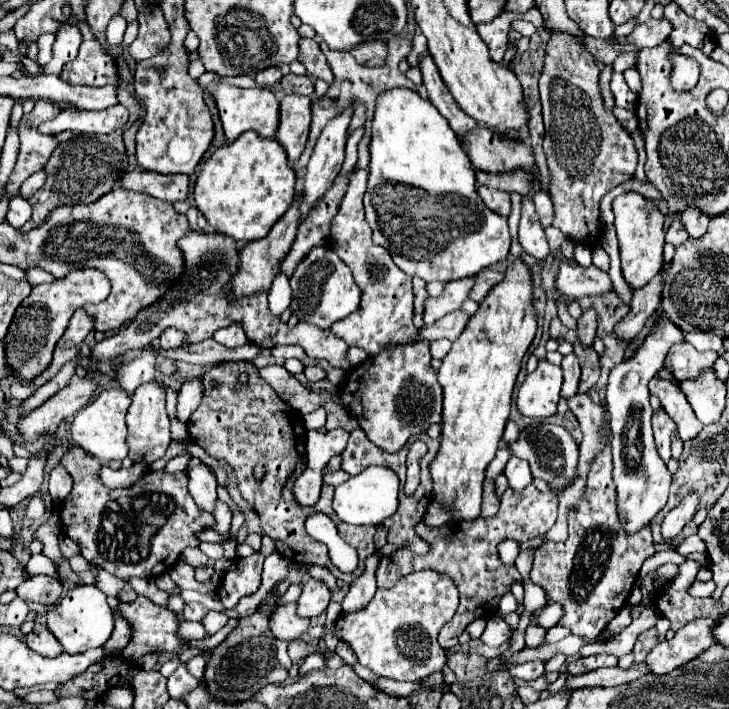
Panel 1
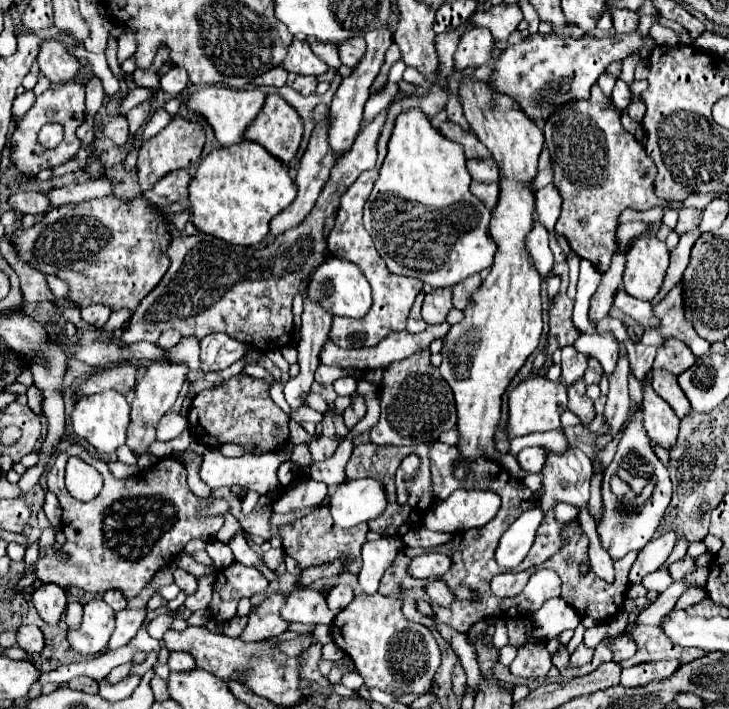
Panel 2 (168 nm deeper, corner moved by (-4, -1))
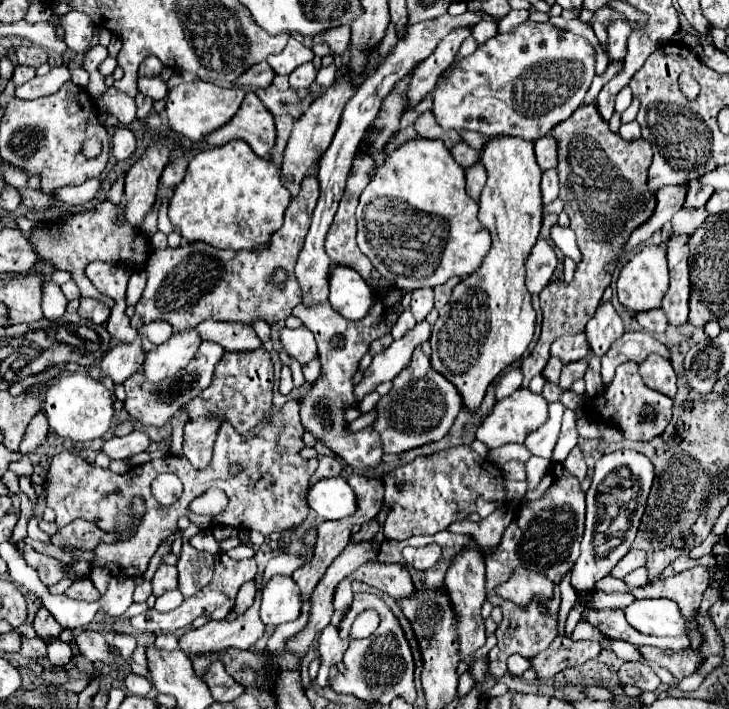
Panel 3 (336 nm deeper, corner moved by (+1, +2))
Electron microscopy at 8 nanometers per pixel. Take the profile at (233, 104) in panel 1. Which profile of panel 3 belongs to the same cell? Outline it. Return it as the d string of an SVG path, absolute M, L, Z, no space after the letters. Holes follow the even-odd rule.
M194 81L194 83L182 83L170 89L168 97L166 97L166 119L168 125L192 139L192 141L202 141L202 137L206 137L208 133L216 131L218 127L222 127L224 123L230 121L230 117L238 111L242 99L244 99L244 91L234 87L234 89L222 89L216 87L212 83L204 83L204 81Z

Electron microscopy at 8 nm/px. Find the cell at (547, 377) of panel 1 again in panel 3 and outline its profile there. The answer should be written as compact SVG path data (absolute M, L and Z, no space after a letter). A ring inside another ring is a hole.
M516 389L510 397L496 401L492 413L482 421L476 431L476 439L482 441L488 449L502 447L506 443L524 443L526 435L538 429L548 419L548 403L542 395L536 395L528 389Z

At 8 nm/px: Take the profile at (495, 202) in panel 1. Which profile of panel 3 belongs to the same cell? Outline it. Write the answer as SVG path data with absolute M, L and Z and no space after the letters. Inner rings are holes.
M478 161L476 165L472 165L472 167L466 169L466 191L468 191L468 195L470 195L474 201L478 201L484 185L486 185L486 169L484 169L482 163Z

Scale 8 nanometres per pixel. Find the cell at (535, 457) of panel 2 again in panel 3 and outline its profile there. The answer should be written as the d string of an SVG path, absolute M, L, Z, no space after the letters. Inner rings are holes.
M554 401L548 405L546 423L542 427L538 427L536 431L532 431L524 441L524 445L528 447L528 451L532 455L552 459L552 451L554 451L554 445L556 445L558 435L560 435L562 413L564 413L564 405L560 401Z

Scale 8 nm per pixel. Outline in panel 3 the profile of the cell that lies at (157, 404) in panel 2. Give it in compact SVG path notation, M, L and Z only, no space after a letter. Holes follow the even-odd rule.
M196 329L174 333L166 343L154 347L142 365L142 373L148 381L160 383L166 377L176 375L196 355L202 339Z

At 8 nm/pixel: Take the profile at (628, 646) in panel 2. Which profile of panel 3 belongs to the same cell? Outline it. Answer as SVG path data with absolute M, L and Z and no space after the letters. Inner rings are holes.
M578 621L578 625L574 627L570 639L574 639L574 641L580 641L580 639L596 639L596 641L600 641L604 647L608 647L608 639L606 639L596 627L590 627L588 621Z

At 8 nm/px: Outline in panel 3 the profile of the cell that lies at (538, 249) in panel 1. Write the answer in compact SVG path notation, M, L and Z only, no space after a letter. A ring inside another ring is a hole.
M538 239L526 261L526 287L532 295L540 295L540 291L550 283L556 265L558 259L554 249L544 239Z

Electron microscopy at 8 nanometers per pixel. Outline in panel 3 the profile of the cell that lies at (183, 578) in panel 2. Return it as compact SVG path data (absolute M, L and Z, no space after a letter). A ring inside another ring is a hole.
M160 565L156 569L156 575L152 579L152 595L160 597L162 593L166 591L172 591L178 587L178 571L176 567L170 567L170 565Z

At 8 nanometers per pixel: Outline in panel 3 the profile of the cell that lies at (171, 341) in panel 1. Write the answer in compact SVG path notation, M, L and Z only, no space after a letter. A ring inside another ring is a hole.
M154 321L154 323L146 323L144 327L140 327L138 333L140 333L142 337L146 337L148 341L152 341L154 345L160 345L160 343L164 343L166 339L170 339L170 335L172 335L174 331L172 331L170 323L166 323L166 321Z

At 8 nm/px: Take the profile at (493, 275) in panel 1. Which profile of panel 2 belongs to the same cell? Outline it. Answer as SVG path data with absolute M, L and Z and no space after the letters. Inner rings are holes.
M473 274L473 276L465 278L463 282L455 284L455 286L453 286L453 304L455 304L455 308L465 310L471 294L481 286L481 282L483 282L483 278L481 278L479 274Z

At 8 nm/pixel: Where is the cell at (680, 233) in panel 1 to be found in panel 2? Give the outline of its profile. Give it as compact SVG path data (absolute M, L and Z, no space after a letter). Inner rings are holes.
M681 208L679 210L679 222L675 226L675 232L681 236L685 232L691 232L699 226L701 220L701 212L699 210L691 210L691 208Z

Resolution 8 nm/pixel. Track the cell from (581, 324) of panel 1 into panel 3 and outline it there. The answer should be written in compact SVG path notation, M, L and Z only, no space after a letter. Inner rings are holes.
M678 185L678 187L662 187L662 191L656 193L658 197L658 205L656 205L656 211L654 215L642 225L638 227L628 243L624 245L624 251L622 251L622 257L620 257L620 263L624 261L624 257L632 251L632 247L636 247L638 243L646 241L652 237L654 231L660 231L664 227L664 223L668 223L676 211L682 209L682 203L684 203L684 197L686 197L686 185Z

